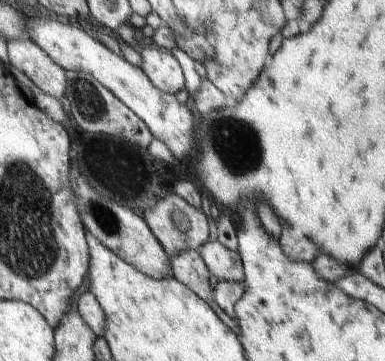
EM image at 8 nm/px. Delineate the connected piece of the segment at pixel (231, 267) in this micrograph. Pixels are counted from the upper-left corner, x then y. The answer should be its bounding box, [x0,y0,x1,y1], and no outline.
[200,240,245,282]

